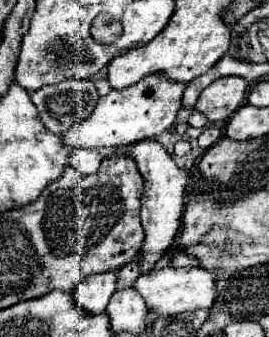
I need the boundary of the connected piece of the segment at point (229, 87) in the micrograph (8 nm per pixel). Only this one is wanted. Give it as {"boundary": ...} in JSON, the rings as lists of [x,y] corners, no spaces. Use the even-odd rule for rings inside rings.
{"boundary":[[[220,77],[210,83],[198,97],[196,109],[210,121],[230,119],[232,113],[246,101],[248,81],[242,77]]]}

